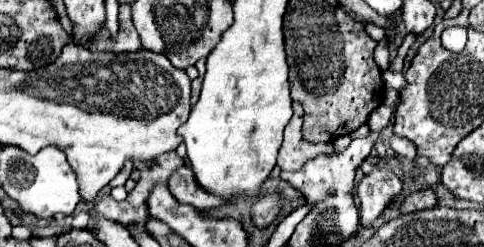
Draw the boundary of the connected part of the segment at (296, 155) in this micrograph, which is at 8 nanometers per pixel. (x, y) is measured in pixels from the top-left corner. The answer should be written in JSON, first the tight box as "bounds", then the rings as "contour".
{"bounds":[278,101,335,172],"contour":[[[293,101],[292,109],[292,120],[288,122],[288,126],[284,130],[284,142],[278,152],[278,166],[288,172],[300,170],[308,160],[312,160],[320,154],[333,154],[335,152],[333,142],[306,144],[300,134],[304,116],[302,104]]]}

